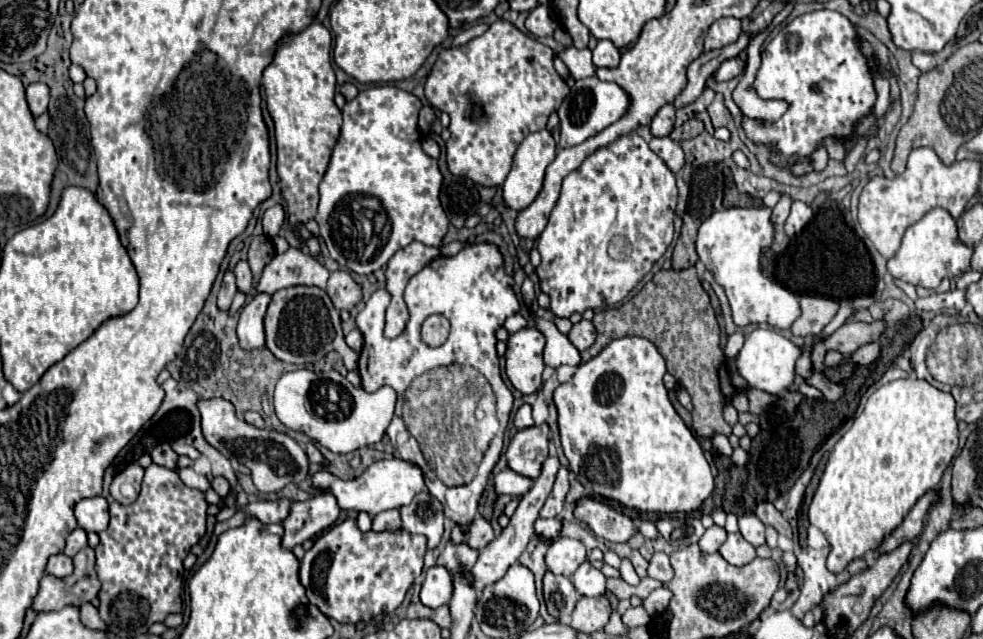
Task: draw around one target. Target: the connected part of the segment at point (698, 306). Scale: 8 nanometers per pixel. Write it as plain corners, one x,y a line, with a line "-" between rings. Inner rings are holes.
682,269
682,271
658,271
638,295
626,301
618,309
606,309
594,315
594,327
598,331
596,343
582,353
582,363
590,357
596,357
612,339
618,337
646,337
650,339
660,355
668,365
668,373
678,379
678,383
690,393
694,411
692,411
692,425
696,435
712,437
716,433
730,435
730,427
724,421
722,409
730,403
736,395
746,395
750,399
750,413
760,415
770,403
776,403
778,397
746,387
736,389
730,383
726,371
726,357
720,347
720,329
716,323
714,309
710,305
708,293
702,289
700,279
696,277
696,269

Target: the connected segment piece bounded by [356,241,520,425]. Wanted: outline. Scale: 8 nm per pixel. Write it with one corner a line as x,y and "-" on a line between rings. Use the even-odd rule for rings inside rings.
484,241
484,243
468,245
454,257
438,255
408,281
404,289
404,301
410,311
410,321
404,333
398,335
396,339
384,337
384,311
392,295
386,289
378,289
356,317
358,329
364,335
364,347
358,361
362,387
366,391
376,391
384,385
390,385
398,393
396,417
400,417
402,393
406,391
406,387
414,377
442,365
452,365
452,363
470,365
478,369
492,385
500,425
506,425
508,415
512,411
514,397
500,377
498,355
496,355
496,331
504,325
506,317
520,311
520,301
512,285
514,279
504,271
504,257
498,245
494,243
-
432,313
442,313
444,317
448,317
452,325
446,343
440,347
430,347
420,337
420,325

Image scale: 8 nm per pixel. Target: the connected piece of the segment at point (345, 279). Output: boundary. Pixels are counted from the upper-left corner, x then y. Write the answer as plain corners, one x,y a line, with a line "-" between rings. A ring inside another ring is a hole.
334,271
328,279
326,293
338,311
350,311
362,301
362,287
352,279
348,271

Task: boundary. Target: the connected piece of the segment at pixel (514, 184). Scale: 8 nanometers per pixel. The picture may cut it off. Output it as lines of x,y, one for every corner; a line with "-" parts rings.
546,129
528,135
520,143
520,147
518,147
518,151
514,155
514,165
512,165
508,177
506,177
504,185
502,185
502,189
504,189
502,197
504,197
504,203
510,209
522,211
522,209
526,209
538,197
538,193
542,189
542,181
544,181
544,171
554,161
554,157
556,157
556,145
554,145
552,135

